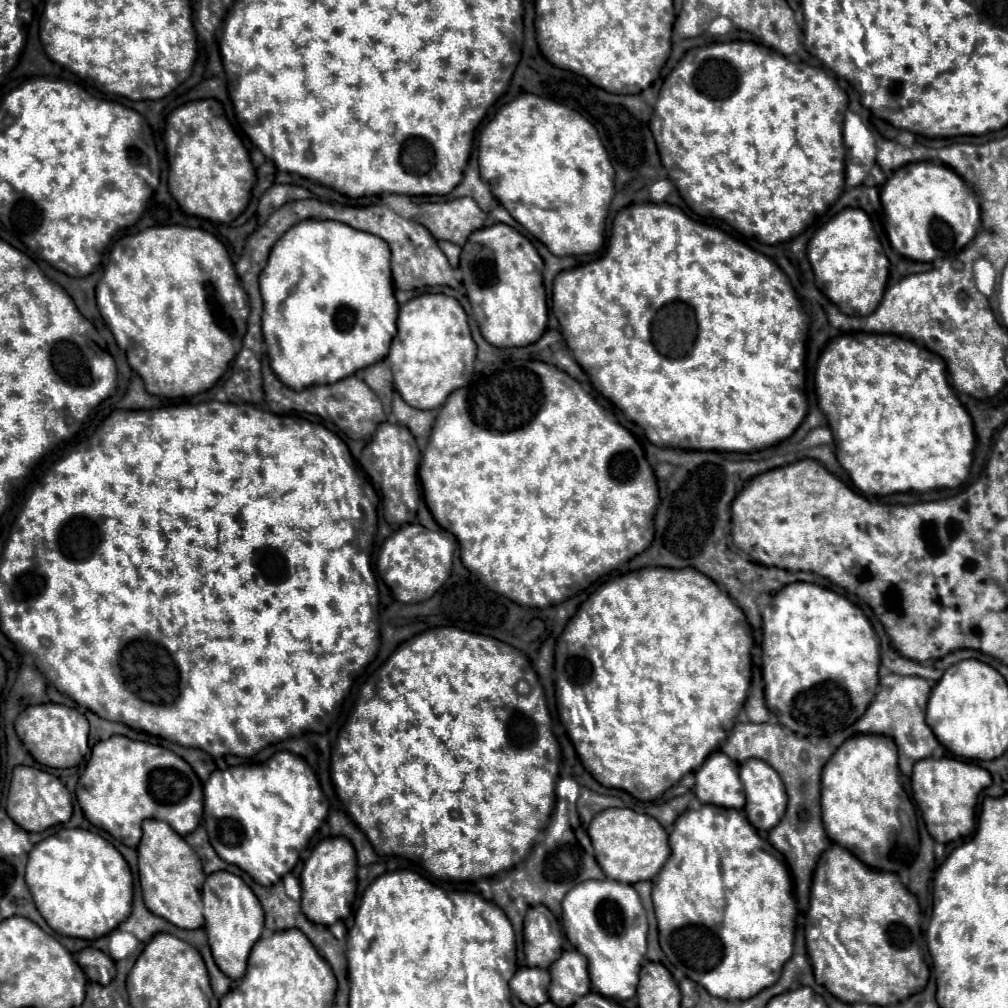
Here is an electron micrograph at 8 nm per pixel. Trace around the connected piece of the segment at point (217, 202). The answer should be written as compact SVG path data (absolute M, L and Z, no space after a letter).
M216 99L192 101L176 108L166 119L168 187L180 209L208 221L230 223L248 205L256 181L250 155L230 127Z

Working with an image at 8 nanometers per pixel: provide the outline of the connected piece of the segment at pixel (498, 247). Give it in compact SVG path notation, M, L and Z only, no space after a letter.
M494 223L488 227L478 229L472 233L468 243L464 245L462 257L460 257L460 269L464 273L464 287L466 295L472 303L472 311L476 317L476 323L480 327L482 337L500 349L506 347L524 347L540 339L540 335L546 331L548 323L548 305L546 305L546 291L542 283L542 271L544 271L544 261L532 241L518 233L514 227L506 223Z

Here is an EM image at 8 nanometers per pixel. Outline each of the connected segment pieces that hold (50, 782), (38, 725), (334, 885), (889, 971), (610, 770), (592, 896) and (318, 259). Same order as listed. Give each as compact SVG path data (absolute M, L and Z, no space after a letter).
M16 767L12 773L6 813L26 831L44 831L52 825L66 823L72 817L72 799L66 785L52 773L36 767Z
M42 703L26 707L16 719L16 733L24 747L30 751L30 755L46 767L74 767L84 759L88 751L88 721L82 713L66 705Z
M332 837L321 840L312 850L310 859L304 863L300 875L302 888L302 911L318 925L334 925L336 921L350 915L350 903L354 901L354 875L356 875L356 853L348 839Z
M832 845L830 849L826 849L820 857L820 865L816 865L816 873L814 873L814 881L812 881L812 893L810 893L810 909L806 915L806 947L808 947L808 957L814 969L814 977L816 983L824 985L834 997L838 997L844 1003L870 1003L870 1005L892 1005L898 1003L910 995L914 995L916 991L926 987L928 981L928 965L922 959L920 953L920 943L922 943L922 933L920 933L920 909L916 903L916 897L900 883L896 873L888 873L888 871L878 871L872 869L868 865L864 865L860 859L856 859L852 853L848 853L848 849L840 847L840 845Z
M646 567L638 571L630 571L626 575L620 575L608 583L598 587L578 609L564 633L560 635L560 641L556 643L556 700L558 715L562 707L562 725L568 729L570 739L584 763L584 767L602 783L608 787L624 789L636 799L642 801L654 801L658 799L666 789L676 785L686 773L696 771L704 759L718 749L718 745L728 737L730 729L734 727L734 717L744 705L746 693L751 682L751 647L750 625L746 621L744 611L728 597L728 593L720 591L720 587L708 579L702 573L696 573L694 569L664 569L664 567Z
M588 879L566 893L562 909L562 925L568 941L588 959L592 989L608 999L632 999L646 955L648 933L646 913L636 889L612 879Z
M304 219L274 243L258 281L264 301L262 335L268 345L270 367L290 389L332 385L388 355L390 341L396 335L398 303L392 287L390 249L384 239L340 221Z

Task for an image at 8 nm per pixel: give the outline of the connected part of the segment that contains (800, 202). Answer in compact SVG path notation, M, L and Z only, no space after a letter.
M712 43L686 51L660 91L648 125L670 181L694 213L718 217L745 238L760 237L764 244L774 245L800 235L840 197L846 157L842 121L848 95L825 70L802 61L792 63L762 43Z

